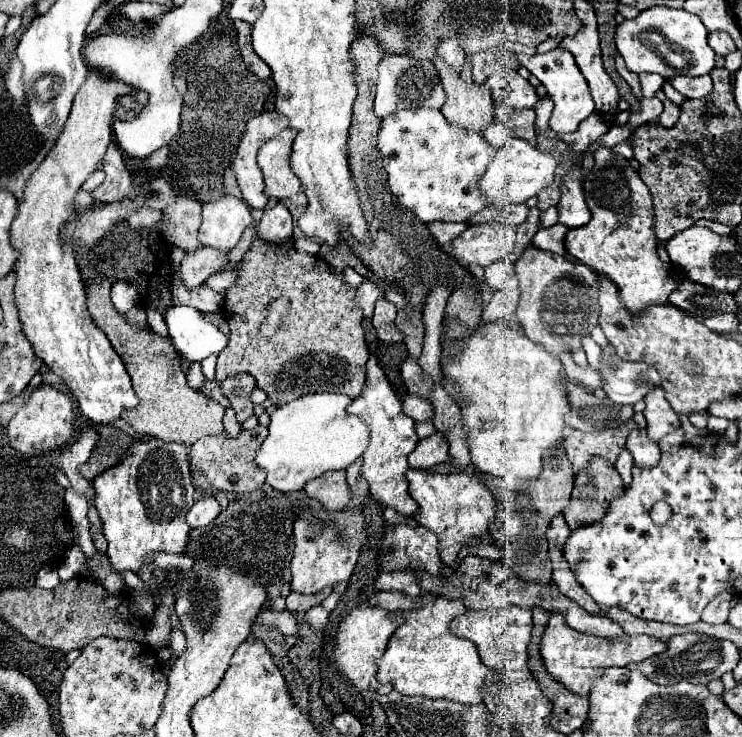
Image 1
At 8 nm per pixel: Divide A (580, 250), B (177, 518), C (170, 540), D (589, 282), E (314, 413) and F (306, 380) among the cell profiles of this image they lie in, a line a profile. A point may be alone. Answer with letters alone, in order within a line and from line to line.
A
B C
D
E
F

